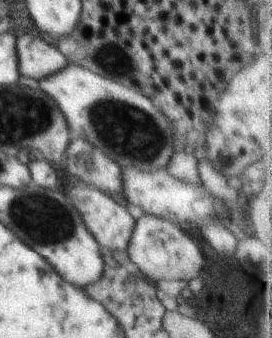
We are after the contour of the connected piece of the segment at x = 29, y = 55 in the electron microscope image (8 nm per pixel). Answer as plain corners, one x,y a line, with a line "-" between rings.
32,34
16,36
16,54
20,76
37,81
52,76
54,72
70,63
56,48
55,42
46,36
39,37

